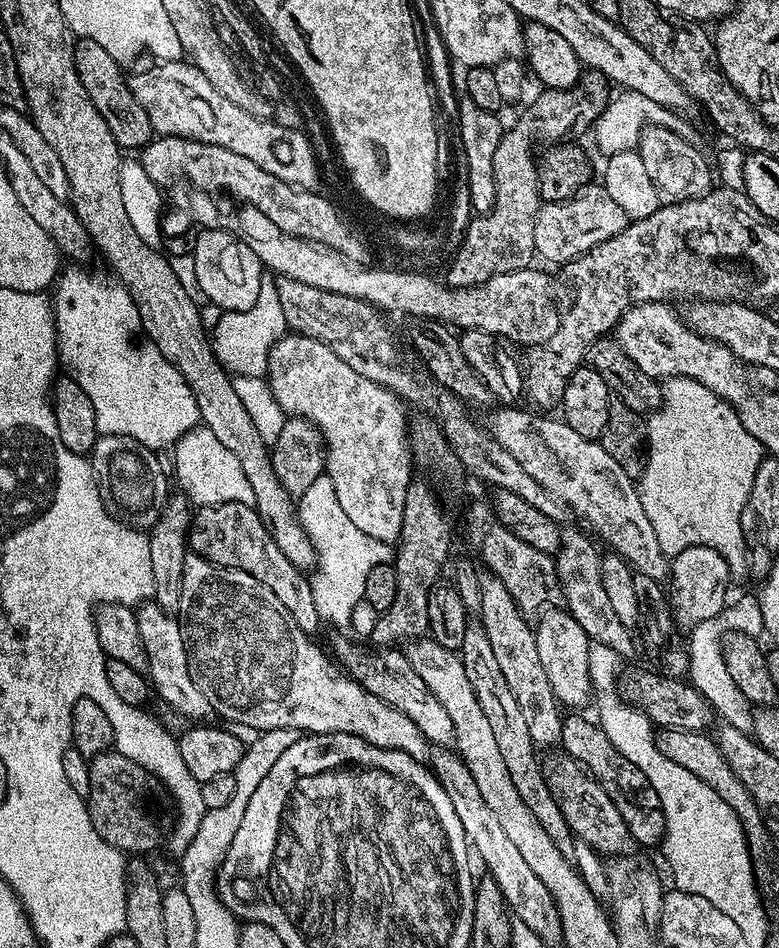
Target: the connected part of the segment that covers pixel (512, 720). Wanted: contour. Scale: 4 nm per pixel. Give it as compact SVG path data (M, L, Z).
M478 622L469 623L466 639L462 642L458 655L464 664L466 678L470 678L470 686L474 686L474 694L478 694L478 706L482 706L482 714L486 714L486 722L490 722L490 731L494 734L494 742L498 742L498 754L502 754L502 759L506 762L510 779L514 782L519 797L522 798L522 802L526 804L539 826L546 830L546 834L556 843L557 847L565 854L571 853L573 851L572 844L574 845L572 831L562 814L562 810L556 804L552 791L548 789L548 780L542 771L542 760L540 764L539 758L536 757L538 755L537 746L530 738L530 730L526 730L526 722L522 719L522 713L518 711L518 702L514 702L514 694L510 694L510 686L506 686L506 678L502 678L502 670L498 667L498 662L494 659L494 650L490 647L490 638L486 638L486 630L481 624Z

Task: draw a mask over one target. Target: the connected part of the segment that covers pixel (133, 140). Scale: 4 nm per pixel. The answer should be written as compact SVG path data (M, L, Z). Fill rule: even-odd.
M76 40L74 50L74 66L82 86L86 86L86 94L90 94L90 102L98 106L102 118L106 118L106 126L110 126L110 134L114 134L116 144L122 150L136 148L142 150L152 143L154 133L150 126L150 118L146 110L134 98L126 79L125 69L98 42Z

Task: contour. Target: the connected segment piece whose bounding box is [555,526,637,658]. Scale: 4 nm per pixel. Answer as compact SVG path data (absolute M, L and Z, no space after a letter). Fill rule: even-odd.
M572 526L565 527L560 534L560 551L555 553L556 570L559 576L560 588L564 594L563 607L586 630L589 641L610 646L617 657L632 656L636 652L637 641L633 633L614 614L606 595L606 588L602 586L601 553L596 552L591 540L575 532Z

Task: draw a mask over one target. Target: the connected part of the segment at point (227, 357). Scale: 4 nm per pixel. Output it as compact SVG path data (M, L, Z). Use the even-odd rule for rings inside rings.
M261 273L259 294L254 306L248 311L223 311L215 328L212 328L210 339L215 356L235 377L265 377L269 354L277 341L287 333L288 327L282 311L282 302L279 301L276 281L271 273Z

